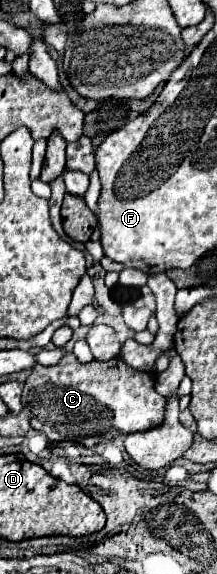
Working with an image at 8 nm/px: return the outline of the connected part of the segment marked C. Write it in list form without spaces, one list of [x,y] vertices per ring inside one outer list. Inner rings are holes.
[[[67,353],[57,365],[35,365],[23,385],[23,409],[29,413],[31,427],[45,433],[49,441],[75,441],[89,449],[119,435],[131,435],[159,427],[165,419],[167,399],[155,391],[155,375],[149,371],[131,369],[121,357],[111,361],[81,363],[73,353]]]

